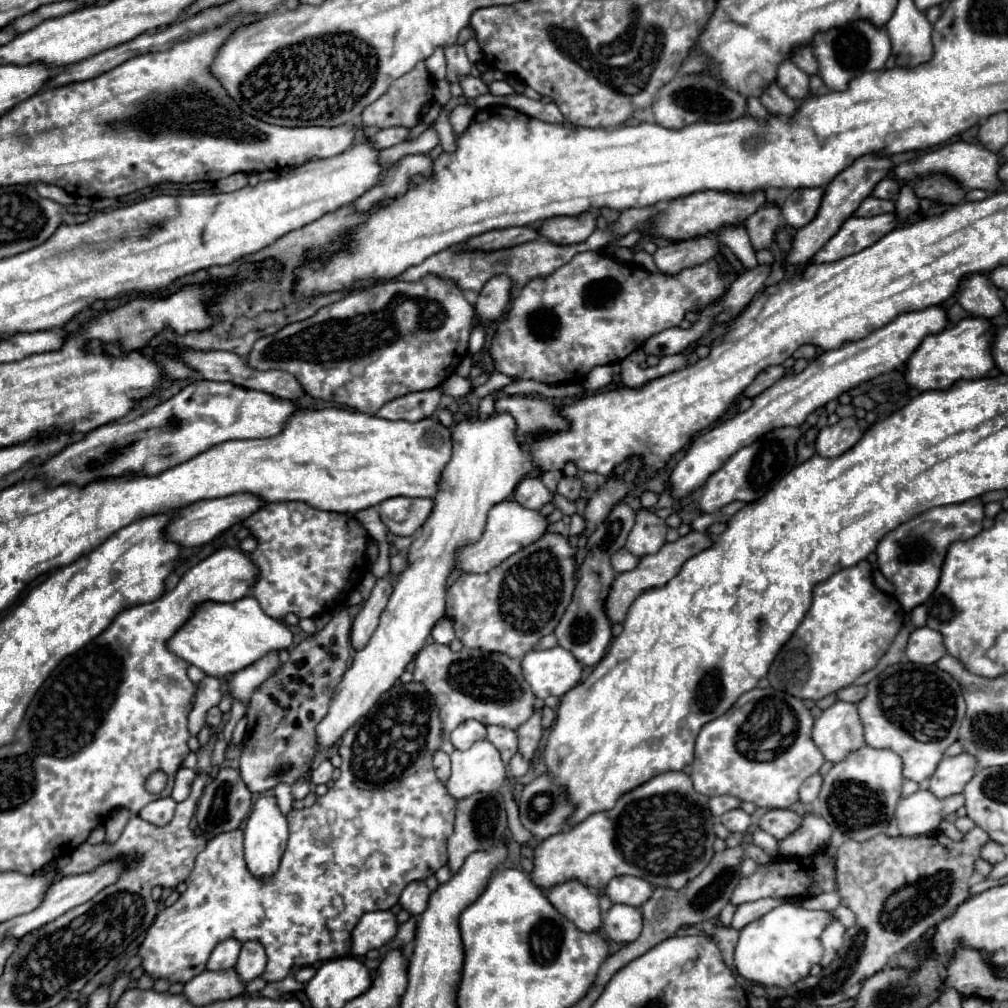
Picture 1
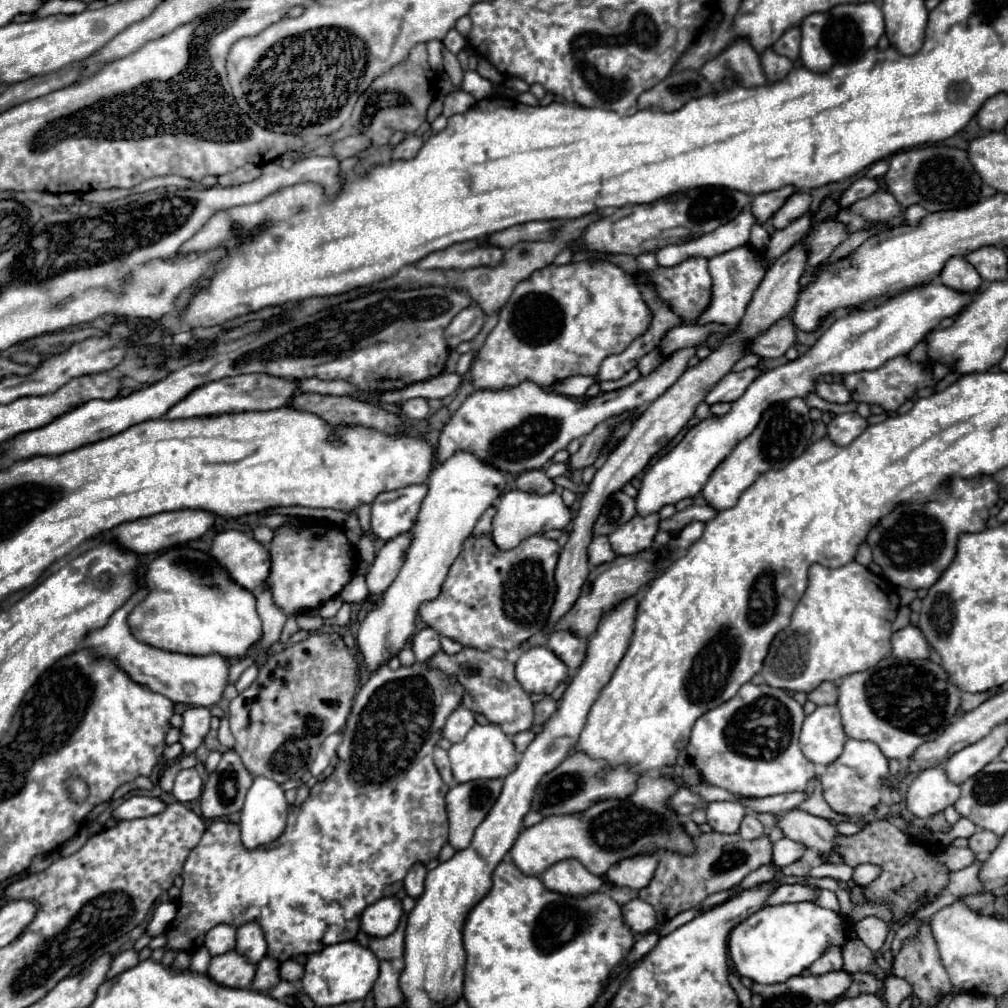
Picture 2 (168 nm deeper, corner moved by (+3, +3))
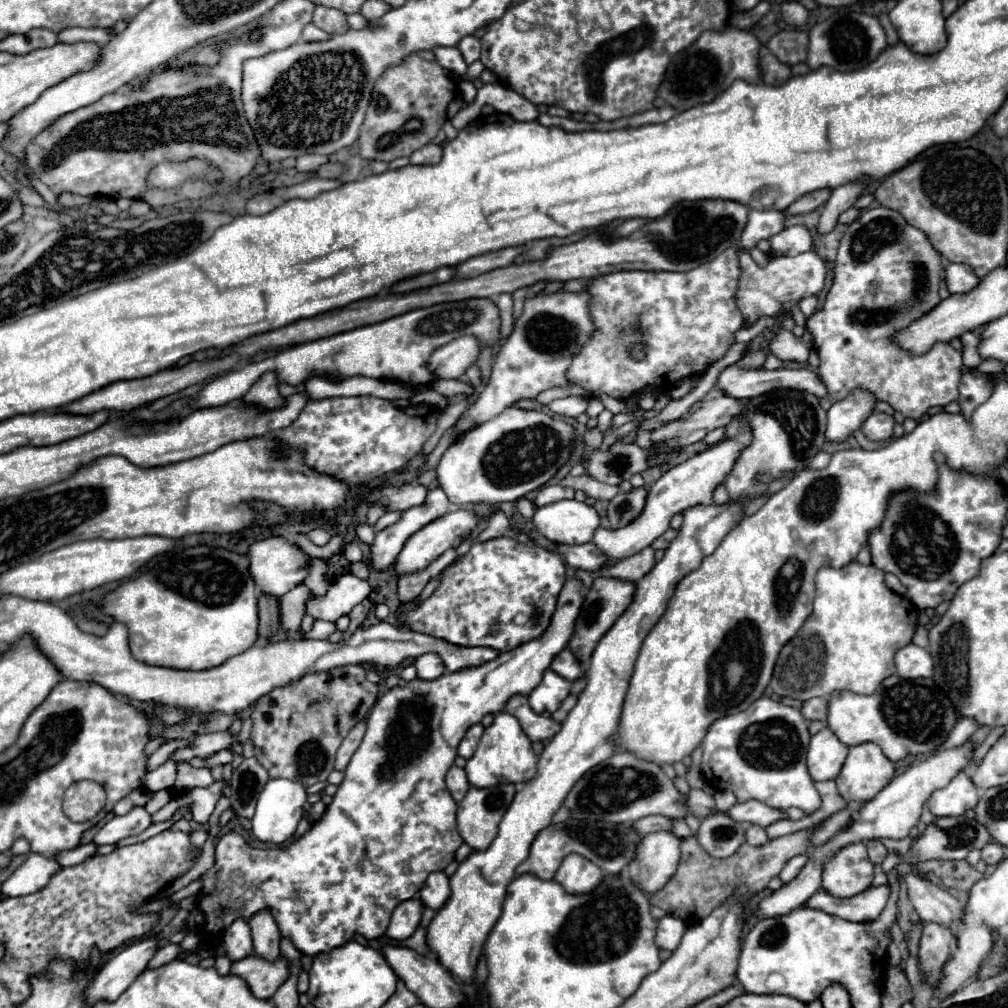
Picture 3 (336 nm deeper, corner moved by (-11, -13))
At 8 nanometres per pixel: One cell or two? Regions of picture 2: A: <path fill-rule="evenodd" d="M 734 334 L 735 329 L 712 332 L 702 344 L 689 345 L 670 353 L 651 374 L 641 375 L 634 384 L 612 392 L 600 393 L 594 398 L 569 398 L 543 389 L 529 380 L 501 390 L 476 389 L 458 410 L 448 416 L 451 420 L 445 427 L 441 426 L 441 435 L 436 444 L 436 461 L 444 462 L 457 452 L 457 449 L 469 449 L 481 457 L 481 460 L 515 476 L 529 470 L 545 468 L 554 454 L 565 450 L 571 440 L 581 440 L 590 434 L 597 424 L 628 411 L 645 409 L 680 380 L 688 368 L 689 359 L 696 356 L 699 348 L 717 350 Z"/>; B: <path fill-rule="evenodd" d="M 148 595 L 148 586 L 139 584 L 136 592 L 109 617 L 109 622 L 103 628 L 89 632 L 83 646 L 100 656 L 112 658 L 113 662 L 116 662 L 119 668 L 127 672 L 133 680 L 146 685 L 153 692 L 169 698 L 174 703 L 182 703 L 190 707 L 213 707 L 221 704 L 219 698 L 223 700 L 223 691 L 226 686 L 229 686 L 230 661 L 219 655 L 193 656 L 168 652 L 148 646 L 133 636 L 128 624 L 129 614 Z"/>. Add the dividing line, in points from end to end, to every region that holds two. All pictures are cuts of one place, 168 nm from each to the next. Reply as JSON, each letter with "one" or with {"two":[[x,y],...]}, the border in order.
{"A":"one","B":"one"}

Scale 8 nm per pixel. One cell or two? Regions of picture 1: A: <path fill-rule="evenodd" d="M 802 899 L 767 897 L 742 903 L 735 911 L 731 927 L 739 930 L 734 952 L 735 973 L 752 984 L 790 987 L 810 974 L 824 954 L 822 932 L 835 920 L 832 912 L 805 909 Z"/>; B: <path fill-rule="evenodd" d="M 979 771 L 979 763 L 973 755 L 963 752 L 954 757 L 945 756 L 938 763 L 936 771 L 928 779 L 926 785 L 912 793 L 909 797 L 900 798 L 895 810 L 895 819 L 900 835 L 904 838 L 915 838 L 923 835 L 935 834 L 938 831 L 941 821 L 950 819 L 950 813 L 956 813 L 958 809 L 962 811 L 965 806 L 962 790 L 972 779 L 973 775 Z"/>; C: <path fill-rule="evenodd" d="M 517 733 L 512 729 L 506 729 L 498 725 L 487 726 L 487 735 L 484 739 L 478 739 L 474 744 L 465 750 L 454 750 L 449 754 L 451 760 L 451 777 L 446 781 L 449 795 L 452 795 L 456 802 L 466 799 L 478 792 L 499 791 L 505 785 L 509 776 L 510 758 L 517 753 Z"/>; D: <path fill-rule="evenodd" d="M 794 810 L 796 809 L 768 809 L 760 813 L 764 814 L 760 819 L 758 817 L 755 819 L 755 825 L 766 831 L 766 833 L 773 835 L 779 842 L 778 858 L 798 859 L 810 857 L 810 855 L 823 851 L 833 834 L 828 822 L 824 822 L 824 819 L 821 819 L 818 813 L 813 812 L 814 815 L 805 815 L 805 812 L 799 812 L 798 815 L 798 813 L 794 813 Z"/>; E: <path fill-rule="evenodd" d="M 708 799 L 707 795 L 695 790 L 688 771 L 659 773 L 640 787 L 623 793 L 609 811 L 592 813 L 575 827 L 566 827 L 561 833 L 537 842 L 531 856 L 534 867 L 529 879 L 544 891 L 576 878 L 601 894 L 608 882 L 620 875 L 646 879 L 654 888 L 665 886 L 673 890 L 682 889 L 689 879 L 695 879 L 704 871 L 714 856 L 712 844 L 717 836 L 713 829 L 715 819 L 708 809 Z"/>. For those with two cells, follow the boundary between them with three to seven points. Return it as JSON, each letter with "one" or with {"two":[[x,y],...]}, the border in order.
{"A":{"two":[[800,905],[786,901],[781,902],[758,918],[751,920],[739,930]]},"B":{"two":[[925,785],[937,797],[960,794]]},"C":{"two":[[485,738],[497,748],[501,758],[507,764]]},"D":{"two":[[802,813],[800,826],[778,841]]},"E":"one"}

